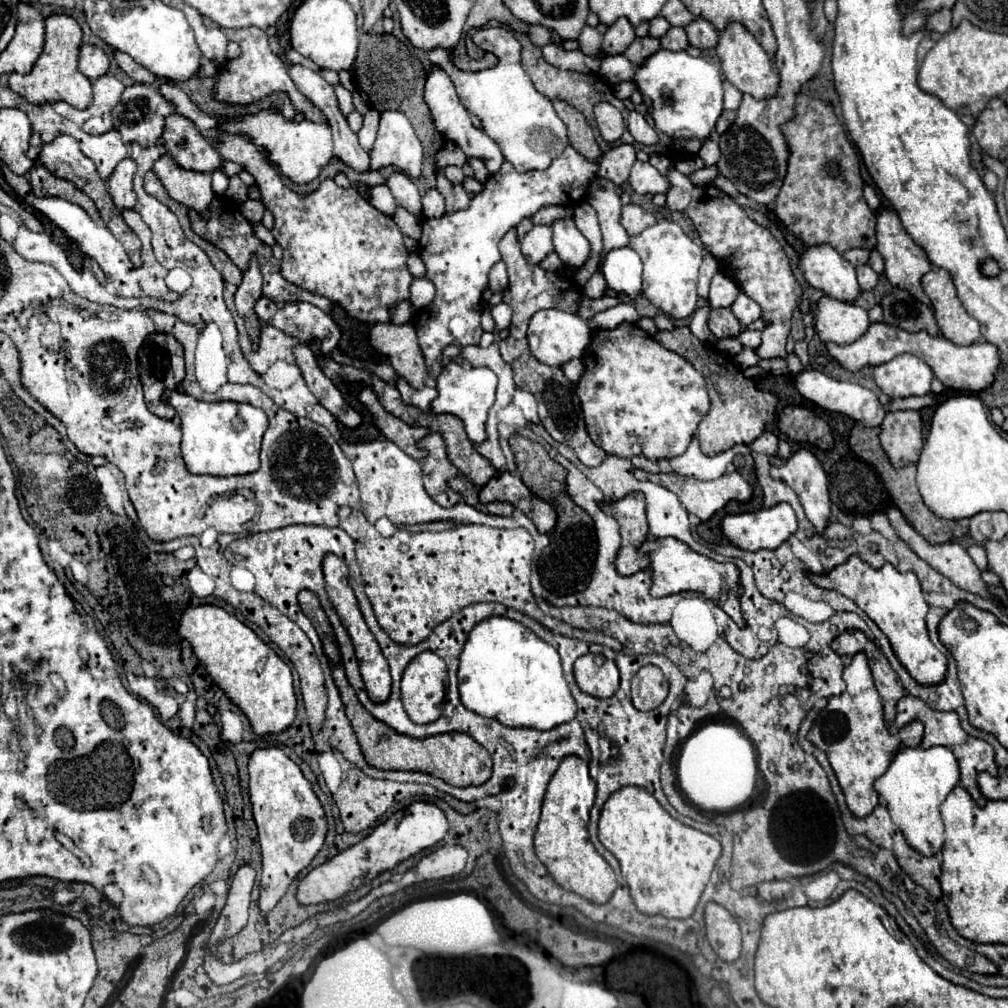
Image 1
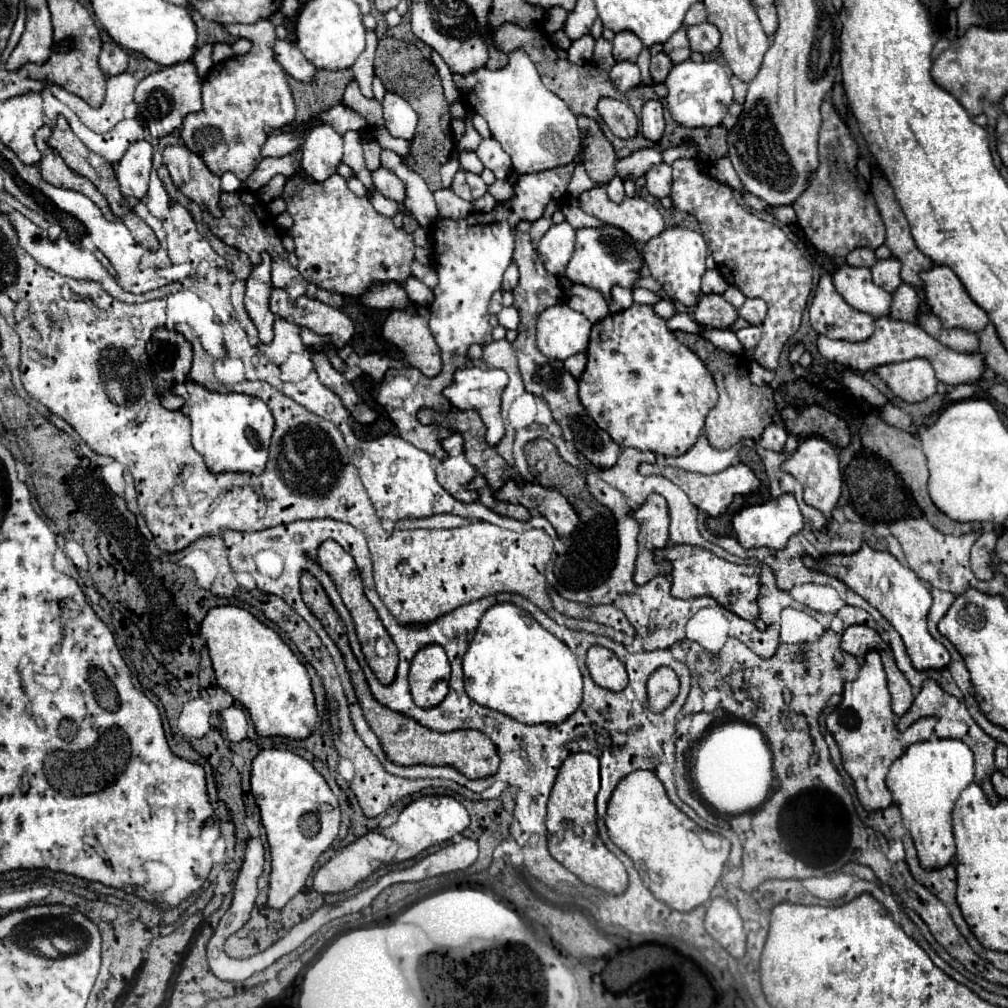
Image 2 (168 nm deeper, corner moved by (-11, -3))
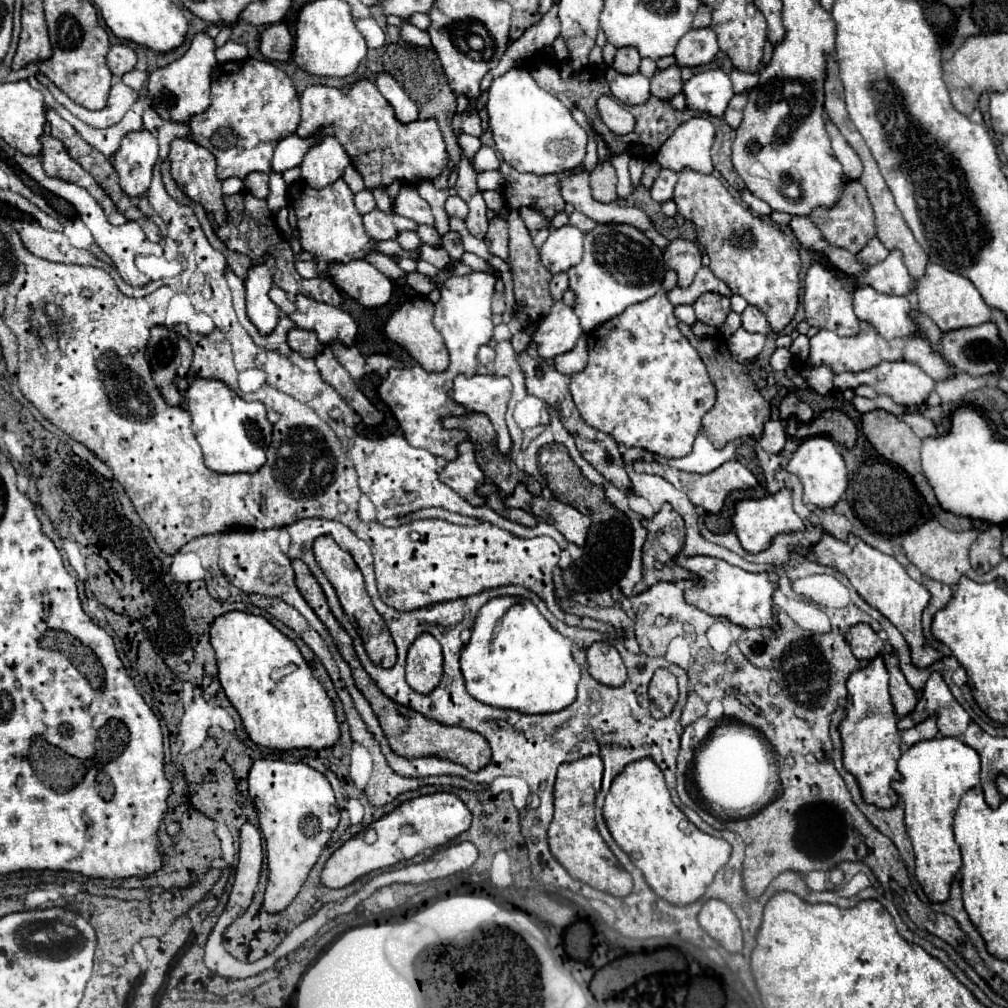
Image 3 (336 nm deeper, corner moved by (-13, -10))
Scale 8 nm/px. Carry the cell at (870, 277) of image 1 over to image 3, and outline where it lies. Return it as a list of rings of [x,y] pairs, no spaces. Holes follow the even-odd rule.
[[[890,250],[888,258],[880,264],[870,266],[866,272],[858,276],[860,284],[874,288],[876,292],[882,294],[898,294],[906,296],[910,294],[914,286],[914,278],[910,276],[908,268],[902,262],[902,252],[900,250]]]

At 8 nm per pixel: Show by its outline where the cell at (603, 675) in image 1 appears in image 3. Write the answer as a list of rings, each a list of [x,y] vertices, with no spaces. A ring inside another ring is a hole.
[[[594,642],[586,652],[588,672],[606,686],[622,686],[626,682],[626,666],[618,650],[608,642]]]

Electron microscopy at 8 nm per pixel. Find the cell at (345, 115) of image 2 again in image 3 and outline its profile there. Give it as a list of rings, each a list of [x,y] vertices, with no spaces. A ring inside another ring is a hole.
[[[296,134],[286,136],[278,142],[276,150],[274,150],[274,158],[272,158],[272,170],[274,172],[284,172],[288,168],[294,168],[302,162],[304,154],[314,146],[316,138],[300,138]]]

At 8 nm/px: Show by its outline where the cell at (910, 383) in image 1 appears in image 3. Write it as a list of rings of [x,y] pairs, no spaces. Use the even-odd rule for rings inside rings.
[[[880,362],[878,366],[874,366],[870,370],[864,370],[864,372],[858,372],[858,374],[842,372],[842,374],[836,374],[834,376],[833,384],[835,389],[842,392],[848,390],[848,388],[856,388],[860,384],[868,384],[878,394],[886,394],[894,402],[906,404],[906,406],[922,404],[928,398],[928,394],[934,390],[934,386],[936,386],[936,382],[922,368],[918,368],[918,366],[910,364],[910,362]]]

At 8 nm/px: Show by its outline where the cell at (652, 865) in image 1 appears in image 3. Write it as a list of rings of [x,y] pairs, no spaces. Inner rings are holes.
[[[652,758],[630,762],[614,778],[604,800],[604,818],[612,838],[642,870],[648,886],[674,906],[696,902],[714,880],[714,874],[726,866],[732,852],[726,840],[704,834],[674,806],[664,774]]]

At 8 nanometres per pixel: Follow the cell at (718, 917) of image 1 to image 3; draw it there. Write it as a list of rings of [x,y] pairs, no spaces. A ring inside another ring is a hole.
[[[706,900],[698,912],[698,924],[708,932],[724,950],[742,950],[742,928],[734,910],[722,900]]]

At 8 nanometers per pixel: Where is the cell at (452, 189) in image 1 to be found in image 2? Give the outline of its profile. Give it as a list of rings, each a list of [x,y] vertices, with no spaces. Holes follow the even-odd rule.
[[[458,171],[454,181],[452,181],[452,191],[456,195],[460,195],[464,201],[470,201],[472,203],[472,195],[470,195],[470,189],[468,189],[468,183],[464,179],[464,171]]]

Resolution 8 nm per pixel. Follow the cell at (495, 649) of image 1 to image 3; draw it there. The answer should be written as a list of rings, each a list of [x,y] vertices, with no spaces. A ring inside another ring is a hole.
[[[490,598],[478,612],[470,642],[460,654],[466,690],[476,700],[524,714],[550,714],[576,698],[580,666],[572,658],[572,642],[556,632],[538,608],[524,598]]]

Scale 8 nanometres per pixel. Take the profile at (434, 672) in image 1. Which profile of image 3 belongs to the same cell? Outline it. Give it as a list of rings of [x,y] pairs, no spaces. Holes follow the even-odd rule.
[[[420,634],[406,656],[406,682],[420,694],[432,692],[442,680],[442,648],[432,634]]]

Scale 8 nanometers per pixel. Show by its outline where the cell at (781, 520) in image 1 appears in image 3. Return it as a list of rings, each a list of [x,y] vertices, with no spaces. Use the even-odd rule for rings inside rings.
[[[786,488],[778,490],[776,494],[764,496],[764,498],[746,498],[746,500],[740,500],[736,504],[736,512],[732,516],[732,522],[734,522],[736,534],[738,534],[740,542],[742,542],[742,548],[746,552],[760,552],[760,550],[764,550],[776,534],[804,530],[804,524],[802,524],[800,516],[792,508],[792,494]]]

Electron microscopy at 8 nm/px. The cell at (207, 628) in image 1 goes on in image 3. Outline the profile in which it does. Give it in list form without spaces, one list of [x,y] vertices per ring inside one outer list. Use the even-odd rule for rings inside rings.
[[[226,612],[210,628],[220,684],[238,710],[252,742],[268,748],[332,748],[340,740],[336,710],[324,686],[312,676],[298,646],[264,616]]]

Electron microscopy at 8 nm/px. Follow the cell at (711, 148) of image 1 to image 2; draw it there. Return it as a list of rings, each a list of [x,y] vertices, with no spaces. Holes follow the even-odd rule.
[[[720,157],[712,167],[710,167],[710,177],[712,179],[716,179],[716,181],[720,181],[720,183],[726,183],[726,185],[730,185],[732,189],[736,189],[738,193],[742,193],[742,183],[740,183],[740,179],[738,179],[738,175],[736,175],[736,171],[734,171],[734,167],[732,167],[732,163],[730,163],[730,159],[728,157]]]

